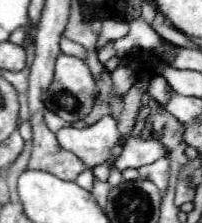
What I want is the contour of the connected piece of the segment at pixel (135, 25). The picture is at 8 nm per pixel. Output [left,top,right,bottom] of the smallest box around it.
[112,19,164,57]

